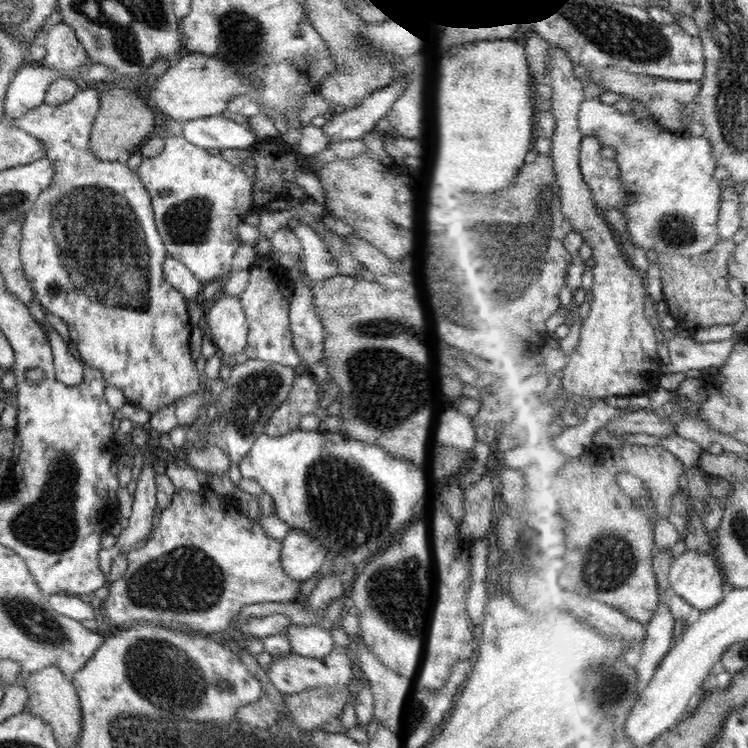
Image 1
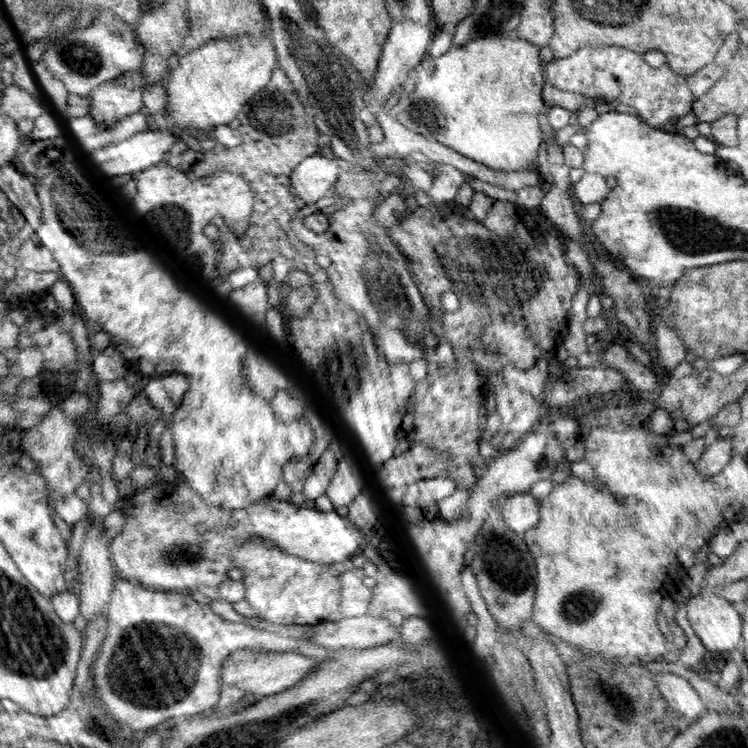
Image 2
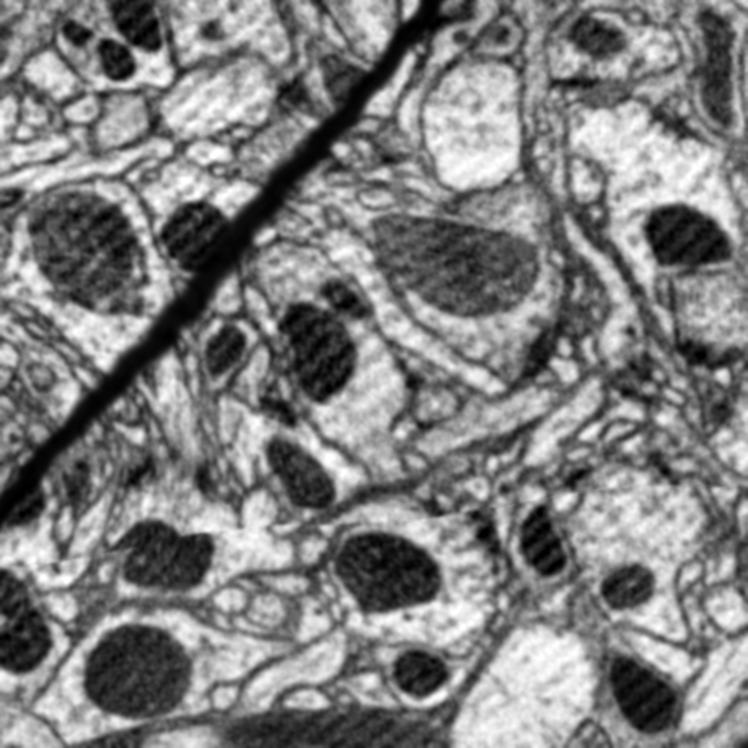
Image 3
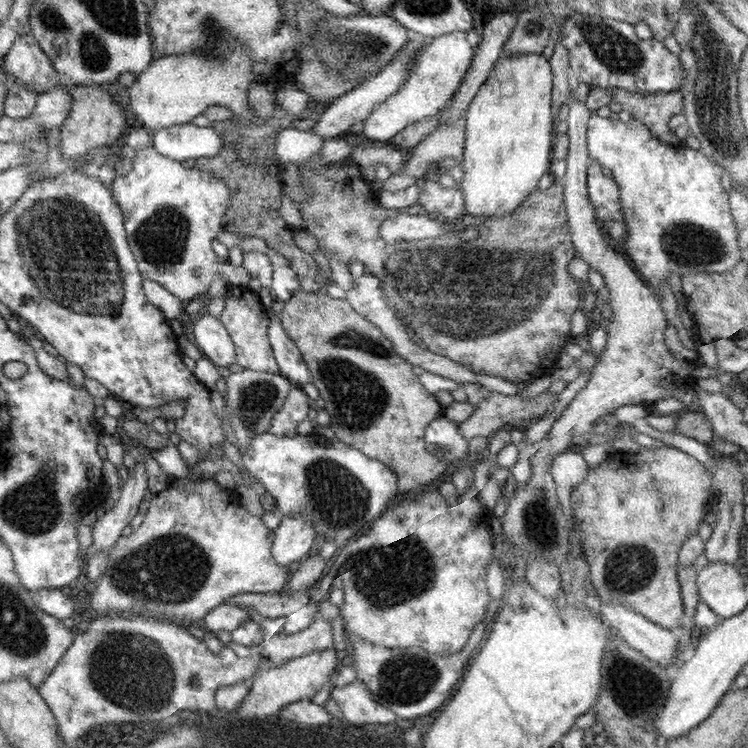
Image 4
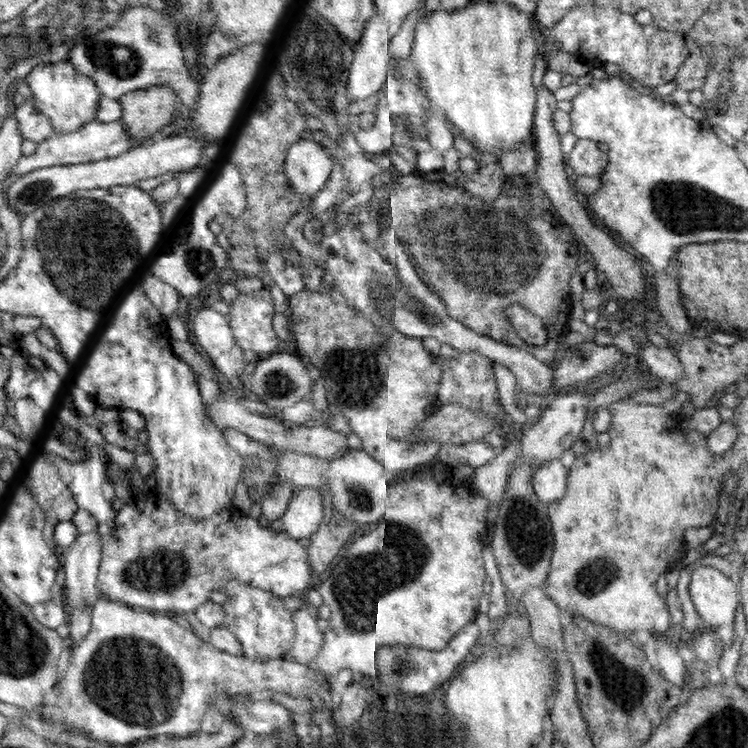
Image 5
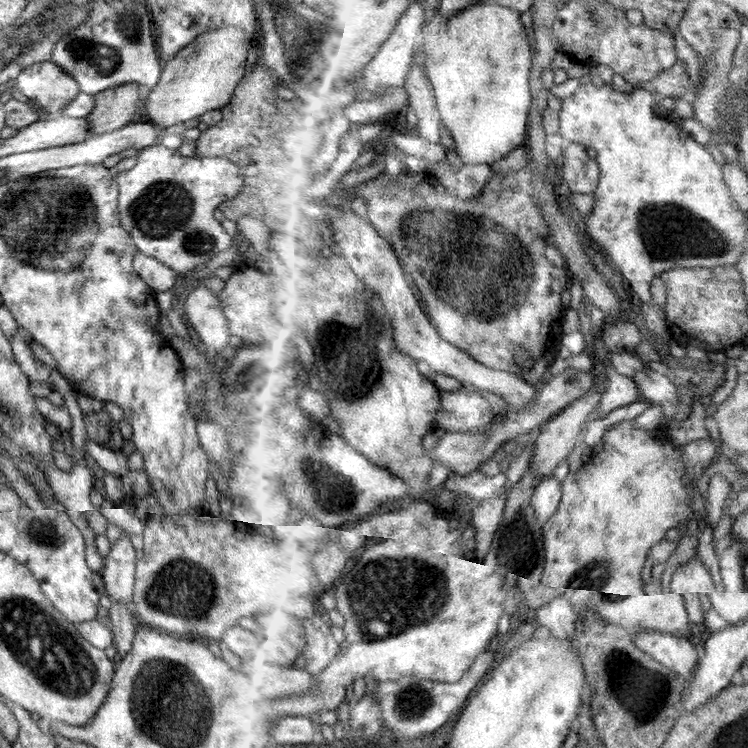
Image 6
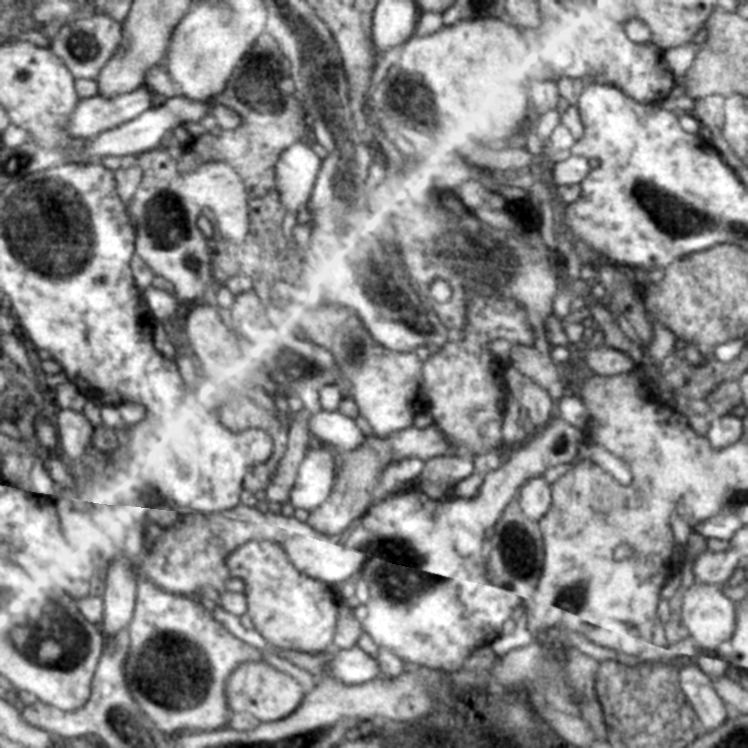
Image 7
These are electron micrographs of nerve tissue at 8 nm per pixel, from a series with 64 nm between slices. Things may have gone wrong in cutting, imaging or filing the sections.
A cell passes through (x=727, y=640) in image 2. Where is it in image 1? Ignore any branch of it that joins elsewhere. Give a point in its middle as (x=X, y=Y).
(x=694, y=576)

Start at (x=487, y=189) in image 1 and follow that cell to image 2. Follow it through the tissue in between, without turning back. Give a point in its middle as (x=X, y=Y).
(x=479, y=99)

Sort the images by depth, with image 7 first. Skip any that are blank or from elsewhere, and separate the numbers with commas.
7, 2, 5, 6, 3, 4, 1

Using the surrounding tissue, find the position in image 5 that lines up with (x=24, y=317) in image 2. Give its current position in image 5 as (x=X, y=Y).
(x=12, y=362)

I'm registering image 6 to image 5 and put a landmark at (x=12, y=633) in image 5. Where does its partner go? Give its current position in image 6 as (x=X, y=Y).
(x=67, y=654)

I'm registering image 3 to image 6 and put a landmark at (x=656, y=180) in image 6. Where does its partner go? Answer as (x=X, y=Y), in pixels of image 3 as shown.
(x=663, y=181)

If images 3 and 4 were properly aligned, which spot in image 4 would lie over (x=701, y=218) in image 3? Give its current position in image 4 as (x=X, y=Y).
(x=705, y=226)

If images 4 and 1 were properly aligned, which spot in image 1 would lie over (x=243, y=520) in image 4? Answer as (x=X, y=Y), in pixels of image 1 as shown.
(x=248, y=530)

